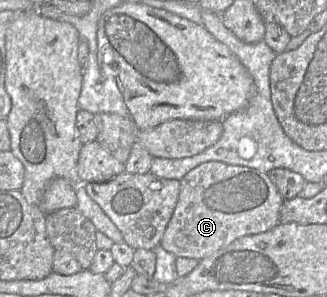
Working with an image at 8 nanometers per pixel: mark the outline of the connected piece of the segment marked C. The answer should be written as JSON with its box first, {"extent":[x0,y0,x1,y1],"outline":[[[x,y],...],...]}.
{"extent":[159,161,284,260],"outline":[[[220,161],[205,162],[180,180],[178,201],[159,245],[176,257],[202,260],[240,237],[277,226],[284,201],[268,173]]]}

